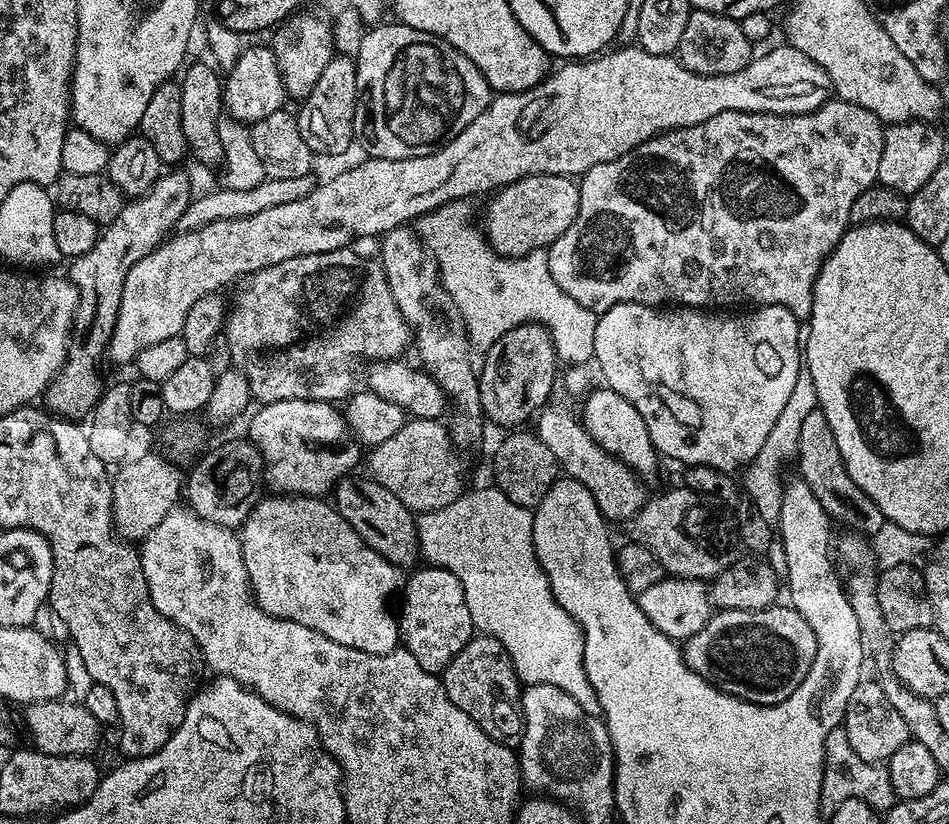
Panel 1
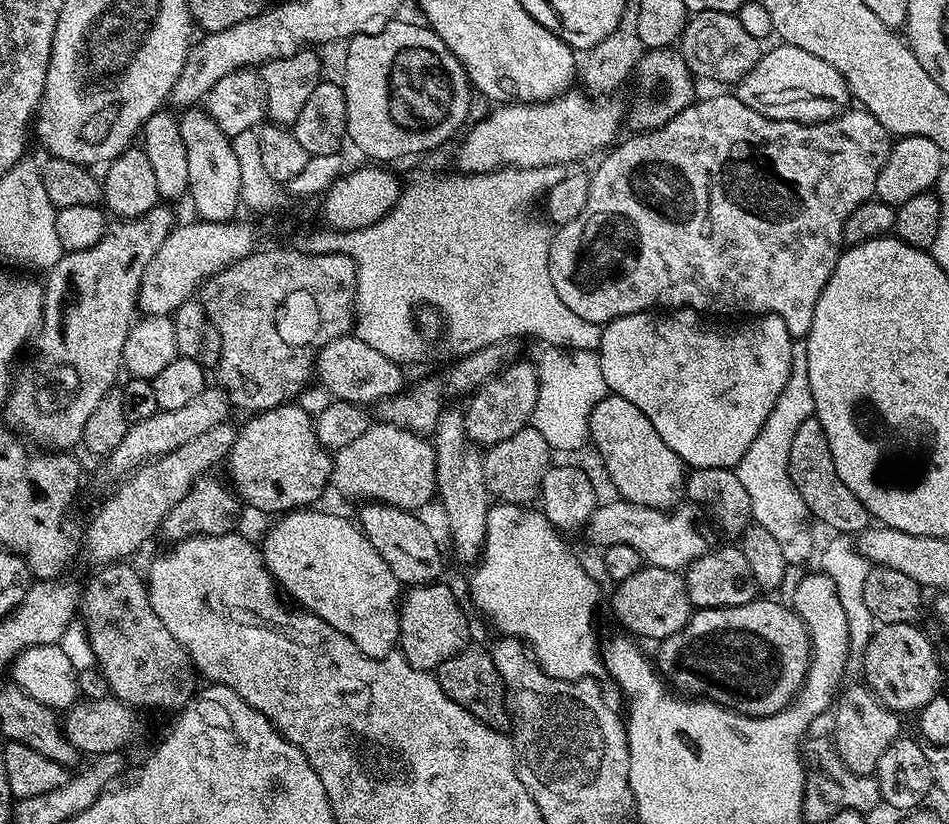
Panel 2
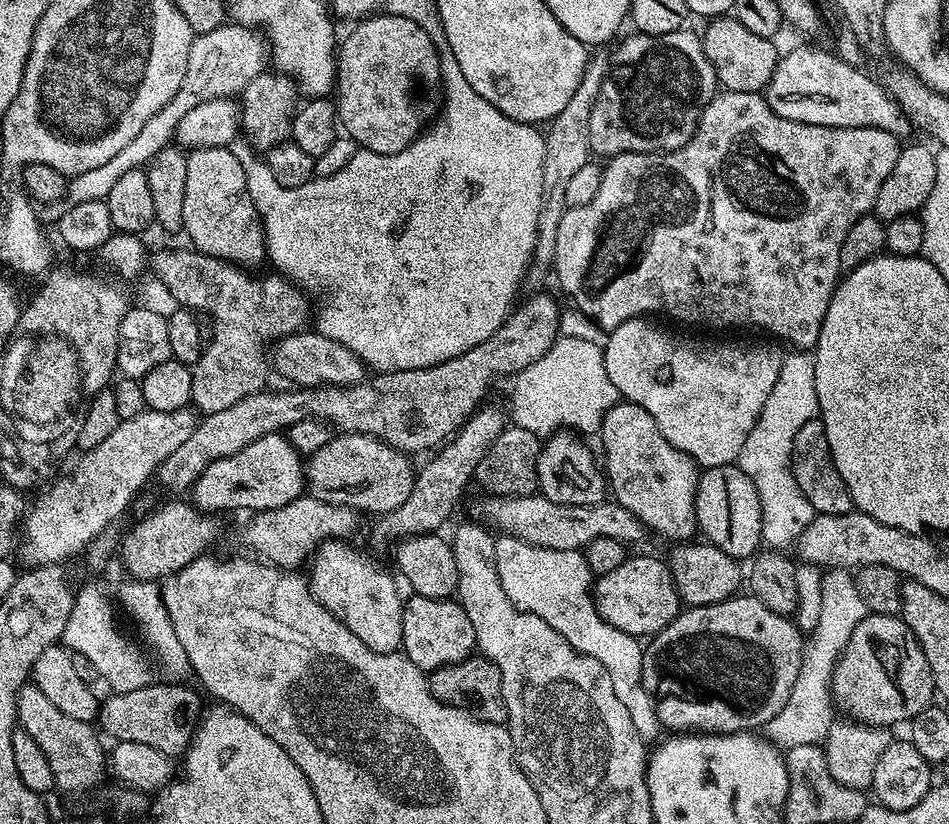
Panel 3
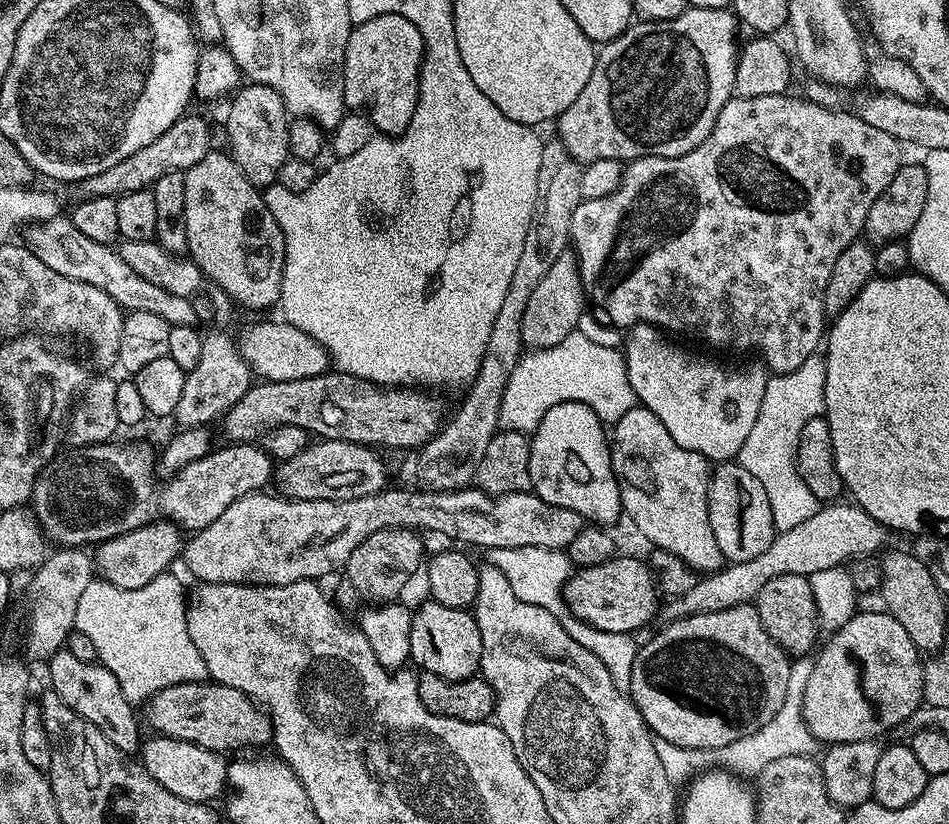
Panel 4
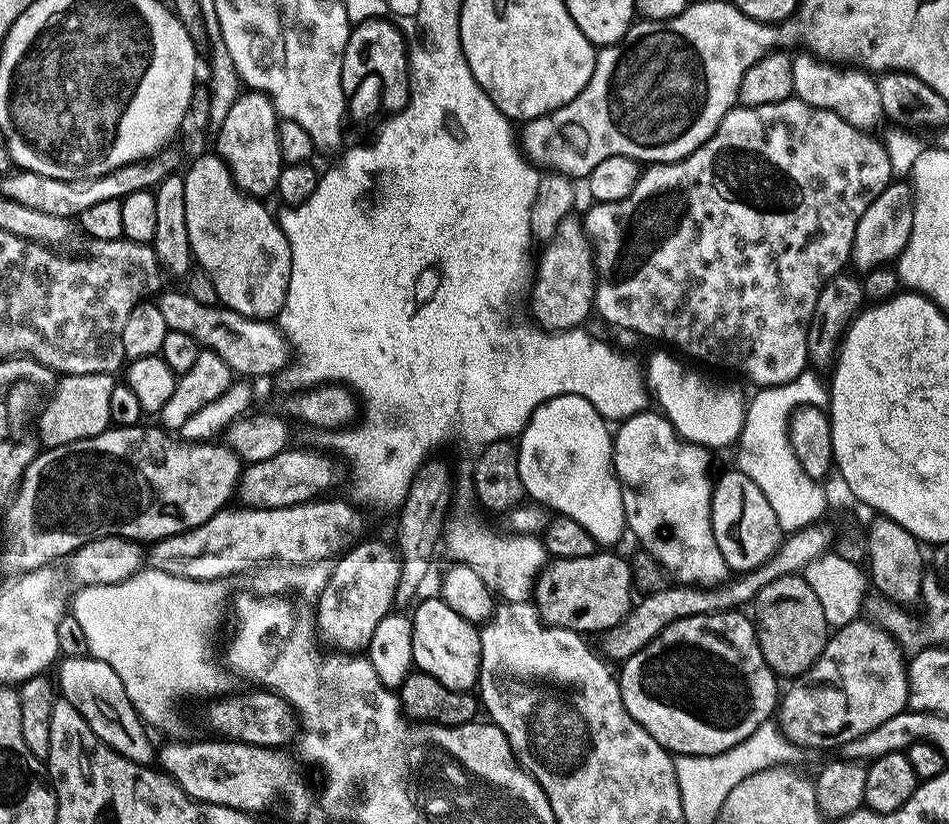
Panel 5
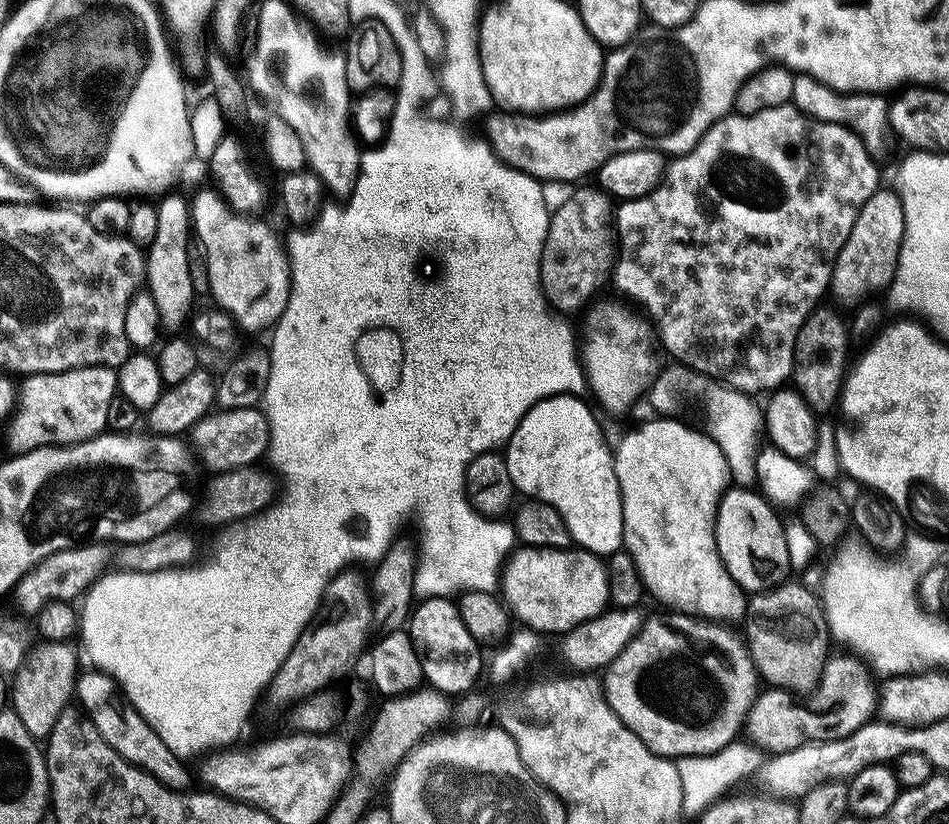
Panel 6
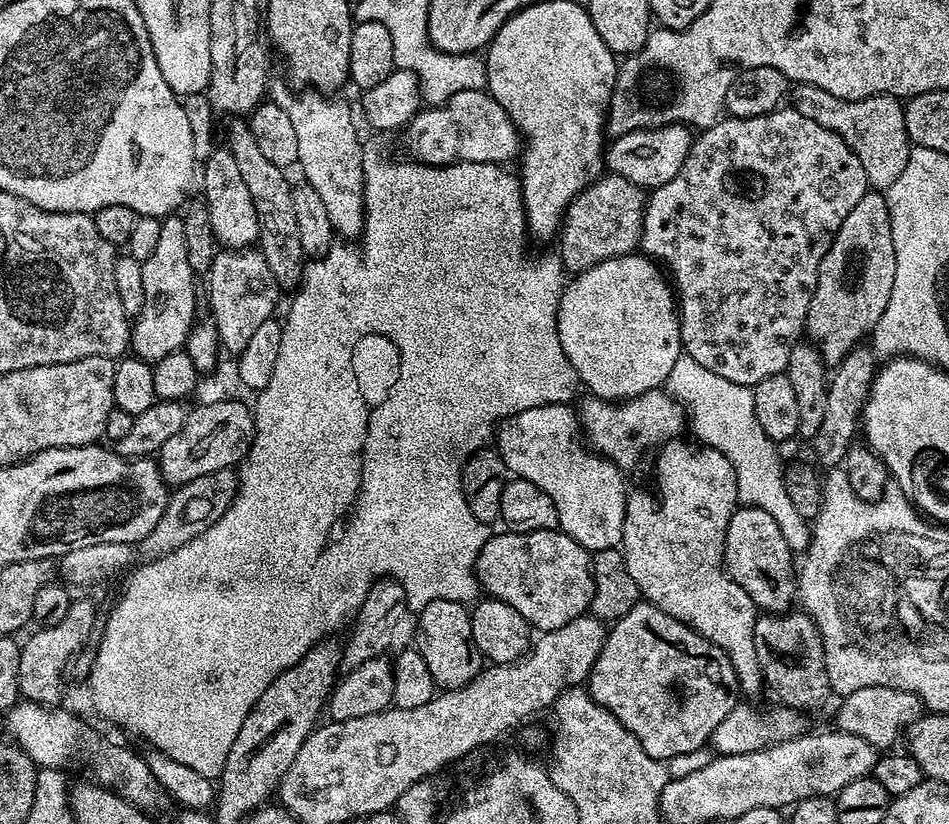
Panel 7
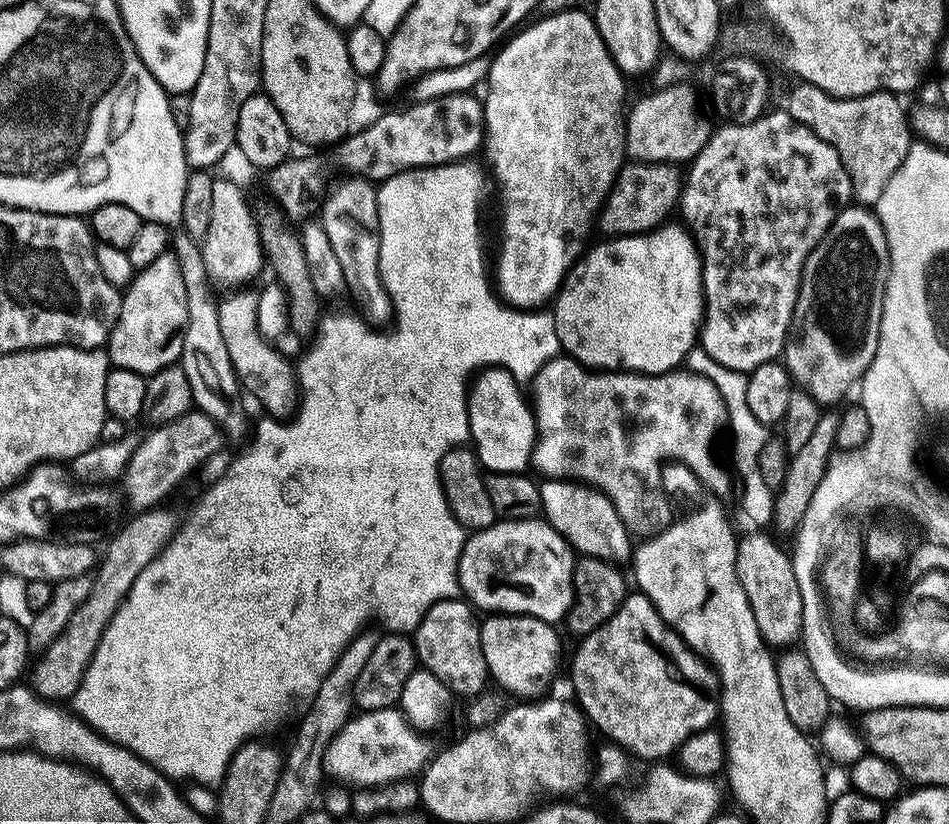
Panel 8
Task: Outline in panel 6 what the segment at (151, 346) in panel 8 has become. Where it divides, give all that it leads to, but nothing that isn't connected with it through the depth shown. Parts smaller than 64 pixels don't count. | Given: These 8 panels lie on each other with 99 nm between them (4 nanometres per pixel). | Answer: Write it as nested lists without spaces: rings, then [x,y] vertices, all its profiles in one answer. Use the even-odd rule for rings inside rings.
[[[168,194],[163,197],[164,201],[156,204],[158,210],[158,234],[154,234],[154,242],[146,250],[146,290],[154,298],[154,306],[158,306],[158,314],[160,315],[161,329],[176,328],[172,330],[180,330],[180,327],[187,325],[190,320],[188,311],[192,308],[192,300],[194,293],[191,288],[188,251],[190,249],[190,237],[193,235],[192,213],[190,204],[187,199],[183,200],[180,196],[172,196]]]

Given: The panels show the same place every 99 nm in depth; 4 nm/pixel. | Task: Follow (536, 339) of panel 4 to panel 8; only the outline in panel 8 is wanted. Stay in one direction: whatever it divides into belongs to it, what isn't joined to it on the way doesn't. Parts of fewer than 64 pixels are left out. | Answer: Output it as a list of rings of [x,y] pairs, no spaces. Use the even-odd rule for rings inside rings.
[[[639,162],[625,163],[624,167],[616,173],[616,180],[608,190],[608,196],[601,203],[598,213],[598,228],[604,231],[605,237],[613,236],[637,236],[643,232],[653,232],[661,227],[673,215],[680,199],[682,176],[673,165],[670,164],[642,164]]]

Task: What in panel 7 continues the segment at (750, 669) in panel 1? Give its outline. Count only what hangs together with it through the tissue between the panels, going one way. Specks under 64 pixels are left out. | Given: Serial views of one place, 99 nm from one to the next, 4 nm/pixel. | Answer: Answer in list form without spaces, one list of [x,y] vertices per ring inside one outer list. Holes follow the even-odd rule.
[[[647,602],[635,604],[630,610],[630,614],[615,621],[607,629],[604,645],[590,670],[586,687],[588,693],[594,698],[594,702],[598,702],[606,710],[610,710],[610,714],[614,714],[614,718],[618,718],[618,722],[622,722],[622,726],[626,726],[626,730],[630,730],[630,734],[634,734],[634,738],[638,738],[642,750],[646,750],[646,754],[650,754],[661,762],[670,761],[678,754],[688,754],[691,751],[703,749],[711,741],[714,730],[718,730],[718,722],[722,722],[722,718],[726,718],[726,714],[730,714],[730,710],[734,710],[734,706],[738,703],[738,697],[741,695],[740,683],[736,677],[734,666],[727,654],[717,644],[702,638],[702,634],[698,634],[690,626],[678,622],[678,618],[670,618],[670,614],[658,610],[658,606]]]

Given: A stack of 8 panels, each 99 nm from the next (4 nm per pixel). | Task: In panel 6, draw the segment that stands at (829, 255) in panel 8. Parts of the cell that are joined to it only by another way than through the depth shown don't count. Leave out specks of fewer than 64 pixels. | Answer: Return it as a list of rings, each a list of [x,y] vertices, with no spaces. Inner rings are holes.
[[[878,190],[862,206],[858,218],[854,218],[854,230],[842,246],[832,264],[831,295],[836,295],[844,304],[859,305],[875,292],[883,293],[896,276],[898,254],[904,233],[902,202],[895,190]]]

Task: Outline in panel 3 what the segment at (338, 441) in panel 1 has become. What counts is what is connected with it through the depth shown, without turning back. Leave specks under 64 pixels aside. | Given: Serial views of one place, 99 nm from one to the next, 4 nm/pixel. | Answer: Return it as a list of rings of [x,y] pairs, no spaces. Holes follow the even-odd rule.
[[[271,432],[258,442],[246,446],[246,450],[238,450],[238,454],[230,454],[230,458],[218,458],[218,462],[210,462],[194,485],[194,503],[202,512],[221,514],[232,512],[235,508],[249,508],[249,513],[255,514],[266,510],[278,510],[306,492],[306,464],[295,446],[288,441],[287,435]]]

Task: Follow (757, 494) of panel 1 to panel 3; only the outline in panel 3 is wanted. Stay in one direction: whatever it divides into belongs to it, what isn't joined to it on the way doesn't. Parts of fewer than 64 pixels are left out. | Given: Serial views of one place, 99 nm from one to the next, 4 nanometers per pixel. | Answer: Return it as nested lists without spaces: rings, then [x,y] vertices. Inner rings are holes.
[[[808,350],[789,353],[784,356],[782,370],[778,370],[774,390],[770,390],[762,414],[758,414],[758,422],[754,422],[754,430],[750,430],[736,459],[742,474],[746,474],[746,478],[754,482],[754,490],[758,490],[758,502],[762,506],[762,541],[772,550],[791,549],[802,530],[806,530],[818,515],[810,502],[806,502],[806,494],[802,494],[792,473],[794,437],[806,422],[820,415],[818,394],[814,390],[814,355]]]

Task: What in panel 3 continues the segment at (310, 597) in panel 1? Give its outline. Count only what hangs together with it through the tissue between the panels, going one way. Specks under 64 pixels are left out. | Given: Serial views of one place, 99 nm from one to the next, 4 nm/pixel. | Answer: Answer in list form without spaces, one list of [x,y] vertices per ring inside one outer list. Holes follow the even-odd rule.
[[[344,540],[321,544],[310,561],[311,568],[312,576],[307,577],[307,582],[314,598],[326,606],[326,610],[339,616],[350,634],[362,638],[362,642],[378,654],[401,651],[404,600],[390,573],[383,572],[370,557],[363,556]]]

